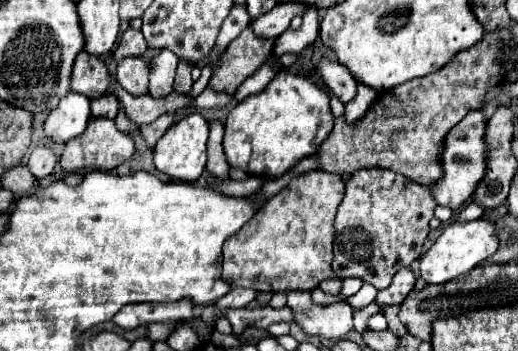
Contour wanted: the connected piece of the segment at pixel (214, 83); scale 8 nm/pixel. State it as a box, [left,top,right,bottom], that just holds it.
[209,27,273,95]

